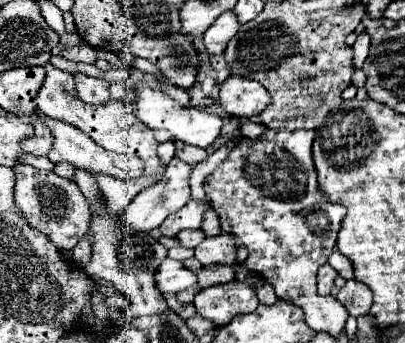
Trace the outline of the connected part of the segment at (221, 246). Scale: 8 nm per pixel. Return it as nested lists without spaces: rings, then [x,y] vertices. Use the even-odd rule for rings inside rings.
[[[222,234],[216,238],[206,238],[202,242],[202,246],[196,248],[196,260],[206,268],[214,266],[214,264],[222,264],[222,266],[236,264],[234,236]]]

